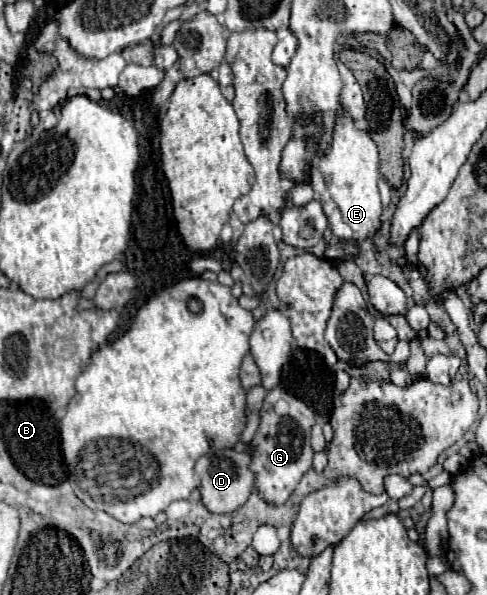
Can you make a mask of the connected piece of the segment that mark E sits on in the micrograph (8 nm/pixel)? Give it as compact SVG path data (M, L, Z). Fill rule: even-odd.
M339 114L333 130L333 142L325 156L315 158L311 166L311 186L315 198L323 204L329 228L339 240L373 238L381 228L381 200L379 200L379 156L377 146L369 134L361 134L351 118Z

